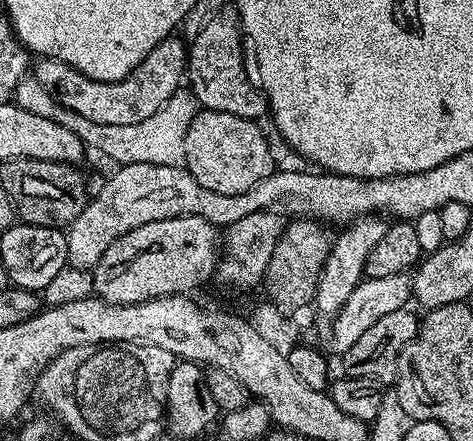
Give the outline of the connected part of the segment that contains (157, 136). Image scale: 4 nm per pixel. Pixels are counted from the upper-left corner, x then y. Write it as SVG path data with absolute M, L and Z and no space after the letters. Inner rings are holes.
M24 78L18 84L16 103L19 108L32 114L40 114L40 118L48 118L60 126L68 126L72 134L79 136L87 149L95 148L102 156L115 160L115 165L123 164L155 164L156 166L172 166L181 168L185 165L184 138L186 128L192 118L200 110L198 100L189 90L179 90L156 110L156 114L144 118L144 122L132 122L132 126L104 126L100 122L88 122L88 118L80 118L72 110L58 103L54 96L33 78Z

